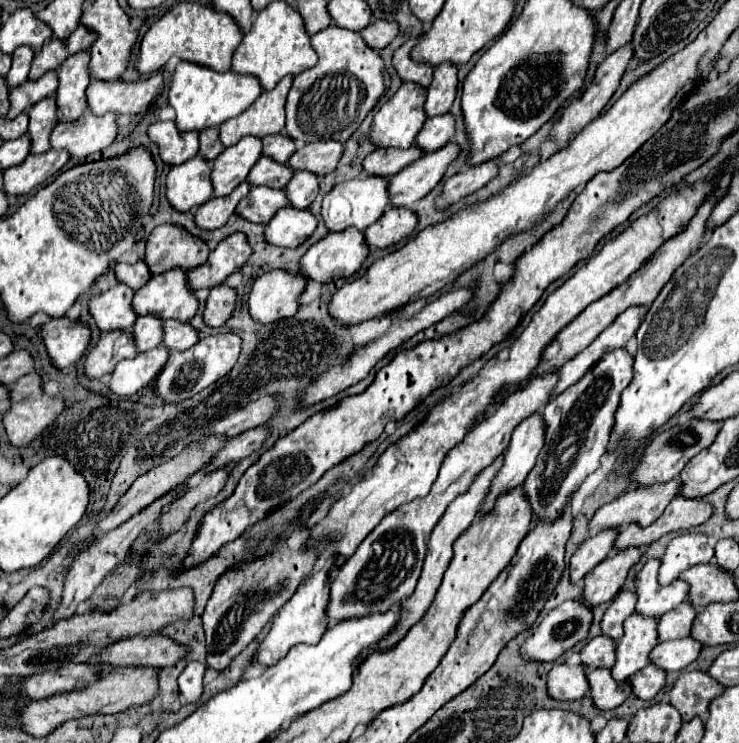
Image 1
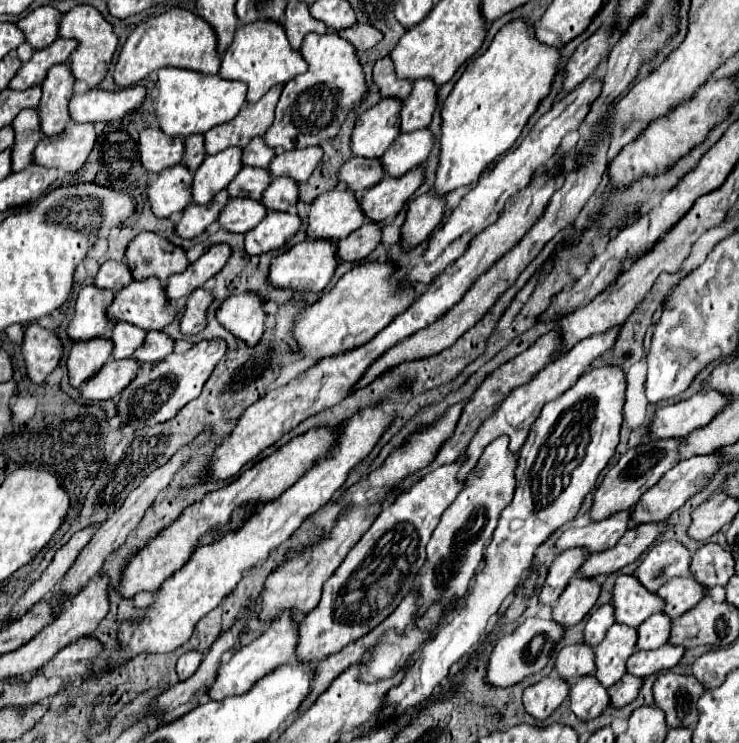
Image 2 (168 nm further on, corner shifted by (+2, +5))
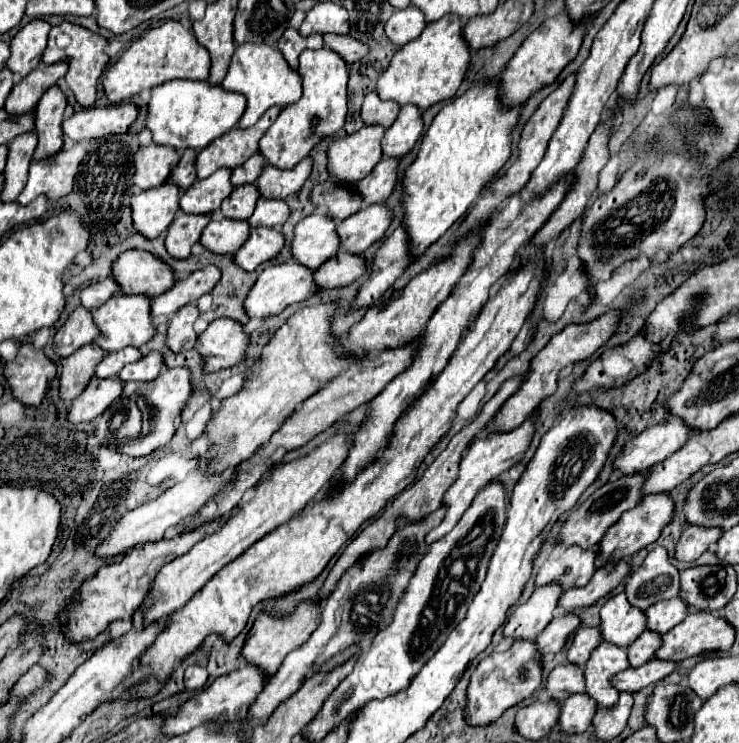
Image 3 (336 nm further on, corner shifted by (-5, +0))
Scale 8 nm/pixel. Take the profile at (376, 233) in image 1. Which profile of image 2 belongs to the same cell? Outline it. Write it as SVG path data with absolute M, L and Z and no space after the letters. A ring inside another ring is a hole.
M365 222L359 230L337 242L337 258L343 262L365 260L381 242L381 224Z

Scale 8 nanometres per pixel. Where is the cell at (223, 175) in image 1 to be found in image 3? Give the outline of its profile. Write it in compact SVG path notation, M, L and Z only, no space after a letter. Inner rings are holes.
M218 169L206 179L198 179L180 199L180 209L184 213L212 213L216 211L222 201L232 193L232 169Z

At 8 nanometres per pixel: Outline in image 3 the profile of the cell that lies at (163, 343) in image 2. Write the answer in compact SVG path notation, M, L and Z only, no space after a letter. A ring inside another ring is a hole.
M152 351L146 357L142 357L140 361L126 365L116 377L122 379L124 383L128 383L128 381L152 381L154 377L160 375L160 371L164 367L166 367L164 357L158 351Z

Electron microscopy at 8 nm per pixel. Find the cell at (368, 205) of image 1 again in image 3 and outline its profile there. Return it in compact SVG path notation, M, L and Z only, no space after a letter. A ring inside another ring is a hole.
M312 213L304 217L294 229L292 257L310 269L318 269L340 249L342 241L336 227L338 221L326 213Z

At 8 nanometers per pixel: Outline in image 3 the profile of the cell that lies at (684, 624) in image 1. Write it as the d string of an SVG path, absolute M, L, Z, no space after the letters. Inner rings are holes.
M644 631L632 645L628 645L630 667L638 667L638 665L650 661L656 655L656 651L660 649L658 645L662 645L662 635L652 633L652 631Z

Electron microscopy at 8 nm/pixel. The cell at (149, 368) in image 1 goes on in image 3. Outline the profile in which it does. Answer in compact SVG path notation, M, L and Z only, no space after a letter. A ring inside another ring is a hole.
M94 377L88 383L88 387L82 391L82 395L78 395L70 403L68 419L72 423L96 419L100 413L104 413L114 403L114 399L122 395L122 389L124 389L124 383L118 381L116 377L110 377L110 379Z

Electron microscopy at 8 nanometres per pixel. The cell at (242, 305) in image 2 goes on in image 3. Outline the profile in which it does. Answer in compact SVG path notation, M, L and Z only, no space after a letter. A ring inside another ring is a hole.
M220 317L208 325L204 333L198 335L198 351L206 359L206 371L220 371L238 365L246 359L246 349L250 347L250 335L244 331L244 325L230 317Z

